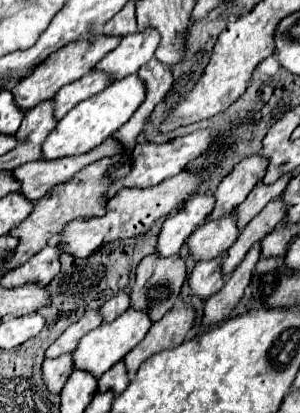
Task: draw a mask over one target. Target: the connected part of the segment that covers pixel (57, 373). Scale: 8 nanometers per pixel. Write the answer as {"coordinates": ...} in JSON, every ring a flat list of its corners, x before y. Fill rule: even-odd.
{"coordinates":[[66,353,62,357,54,357,54,359,44,359,42,371,44,371,44,381,46,381,48,389,52,393,60,393,66,379,74,371,74,361,70,359,70,353]]}

